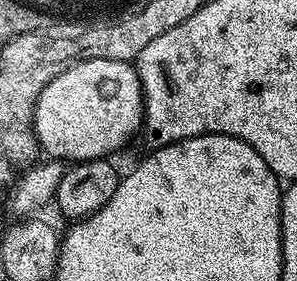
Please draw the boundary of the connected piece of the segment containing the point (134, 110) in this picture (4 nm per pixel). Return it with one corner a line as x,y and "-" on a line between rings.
112,58
73,64
40,90
32,123
39,149
51,160
77,162
109,157
109,152
120,151
144,128
137,67
129,60

